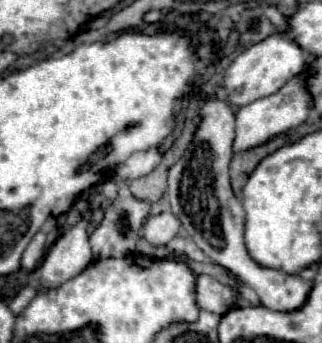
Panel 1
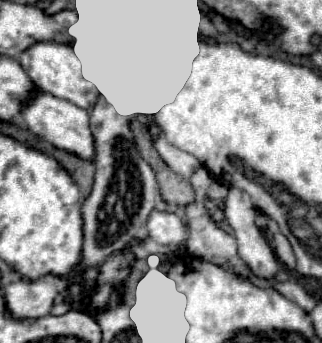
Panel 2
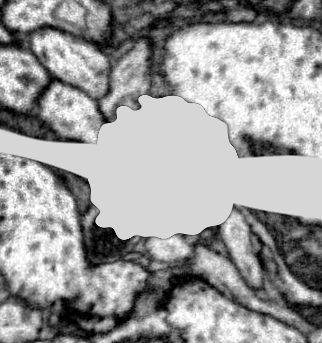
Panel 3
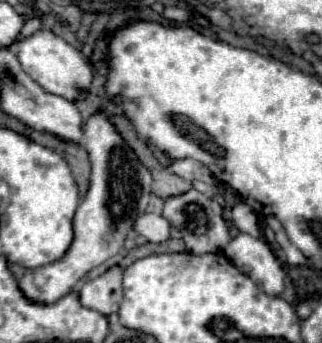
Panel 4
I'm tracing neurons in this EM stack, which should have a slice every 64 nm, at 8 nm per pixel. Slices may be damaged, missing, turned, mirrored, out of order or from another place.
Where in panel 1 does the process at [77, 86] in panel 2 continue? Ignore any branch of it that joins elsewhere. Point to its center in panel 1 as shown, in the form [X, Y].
[261, 70]

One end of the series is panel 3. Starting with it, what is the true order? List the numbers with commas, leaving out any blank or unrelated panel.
3, 2, 1, 4

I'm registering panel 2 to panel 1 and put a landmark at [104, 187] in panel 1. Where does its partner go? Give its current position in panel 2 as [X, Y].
[217, 187]

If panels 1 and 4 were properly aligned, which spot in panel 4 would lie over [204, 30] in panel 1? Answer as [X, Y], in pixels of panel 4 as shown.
[117, 30]

